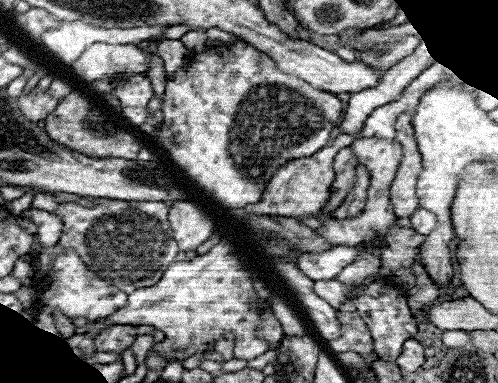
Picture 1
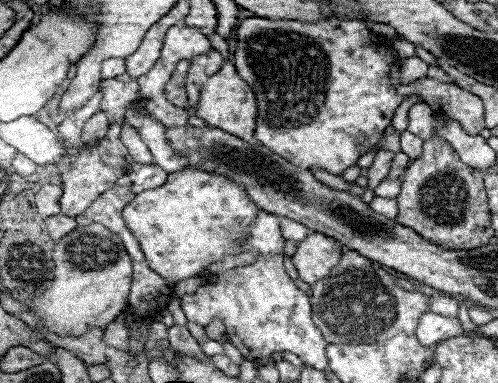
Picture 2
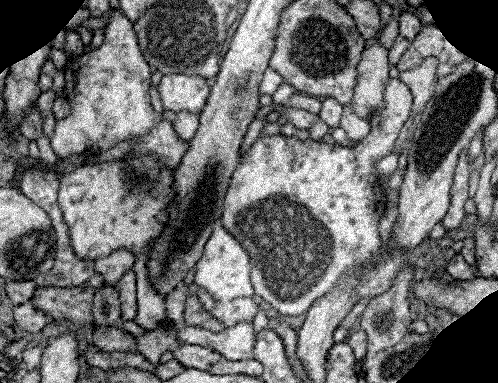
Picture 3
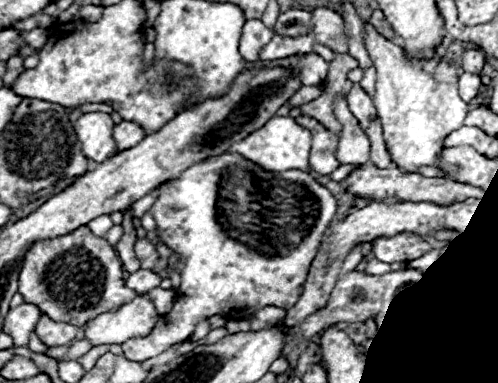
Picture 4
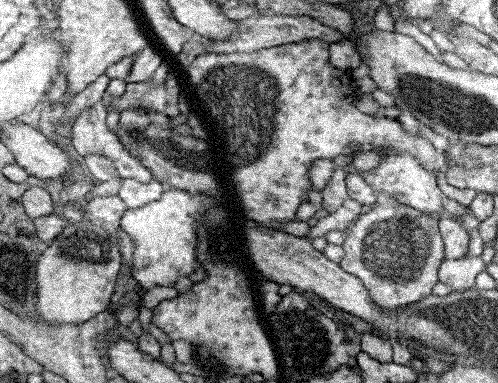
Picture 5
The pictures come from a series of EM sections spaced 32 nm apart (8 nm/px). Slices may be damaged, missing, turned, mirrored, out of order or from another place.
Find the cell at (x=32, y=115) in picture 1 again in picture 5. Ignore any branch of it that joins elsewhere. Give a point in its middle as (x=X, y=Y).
(x=460, y=273)

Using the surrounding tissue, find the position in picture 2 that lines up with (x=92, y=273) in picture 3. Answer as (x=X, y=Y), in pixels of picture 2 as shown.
(x=125, y=189)

